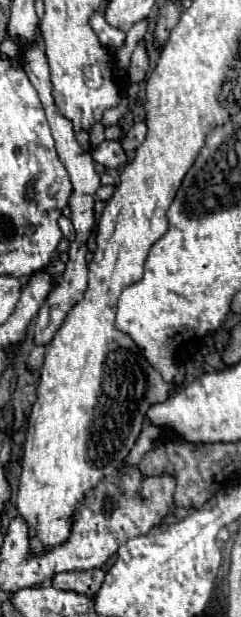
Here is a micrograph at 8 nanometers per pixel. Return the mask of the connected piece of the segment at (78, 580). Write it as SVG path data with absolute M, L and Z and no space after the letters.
M103 569L67 571L67 573L55 575L53 587L63 589L63 591L75 591L81 595L95 595L99 591L99 585L103 583L103 577L105 577Z

